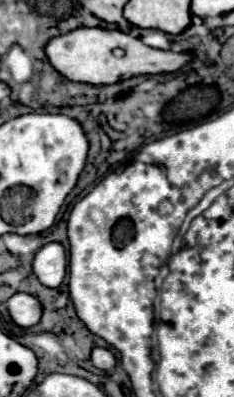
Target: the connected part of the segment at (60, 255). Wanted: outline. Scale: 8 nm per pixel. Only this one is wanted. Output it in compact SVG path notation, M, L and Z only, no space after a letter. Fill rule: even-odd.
M47 243L33 259L33 273L45 287L59 287L67 273L67 255L61 243Z

